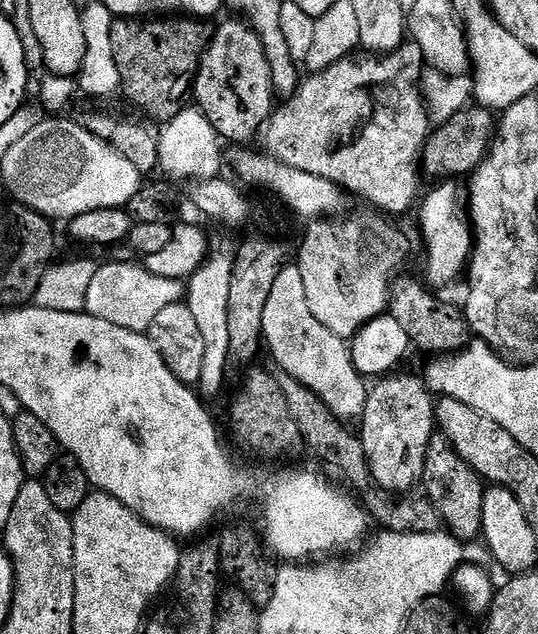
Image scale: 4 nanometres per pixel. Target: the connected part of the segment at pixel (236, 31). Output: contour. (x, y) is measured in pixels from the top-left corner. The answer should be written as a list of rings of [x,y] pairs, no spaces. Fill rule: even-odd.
[[[243,20],[224,22],[215,27],[200,69],[194,75],[195,105],[210,120],[225,143],[248,144],[261,133],[274,111],[274,91],[270,76],[270,60],[262,48],[262,40]]]

